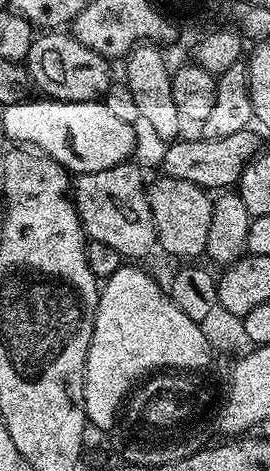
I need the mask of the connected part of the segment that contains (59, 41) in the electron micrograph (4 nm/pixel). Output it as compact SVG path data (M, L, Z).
M72 33L37 34L32 40L26 66L35 90L49 99L59 99L61 103L94 103L103 100L108 86L114 81L113 64L94 49L82 45L82 41L78 41Z

